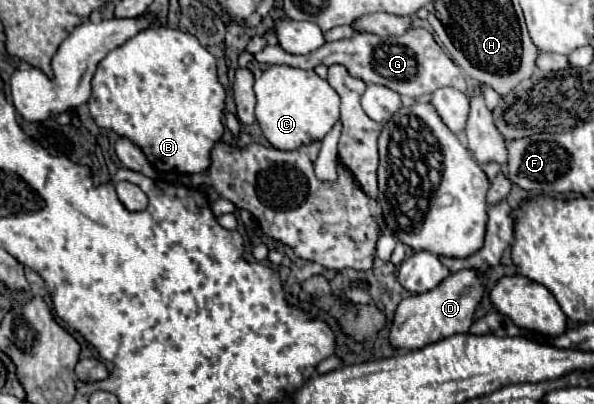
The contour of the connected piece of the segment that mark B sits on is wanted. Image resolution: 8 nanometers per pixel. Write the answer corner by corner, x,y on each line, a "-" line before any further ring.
150,28
108,52
98,64
92,78
88,108
98,126
112,130
118,136
132,138
156,170
196,174
210,166
210,150
224,134
224,98
226,92
216,76
216,60
206,48
200,46
196,36
176,28

